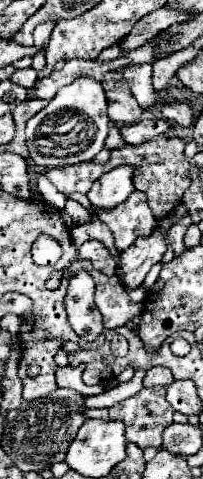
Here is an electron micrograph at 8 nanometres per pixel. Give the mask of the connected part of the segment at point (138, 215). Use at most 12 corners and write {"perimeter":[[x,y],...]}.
{"perimeter":[[140,191],[98,211],[118,251],[152,235],[158,223]]}

